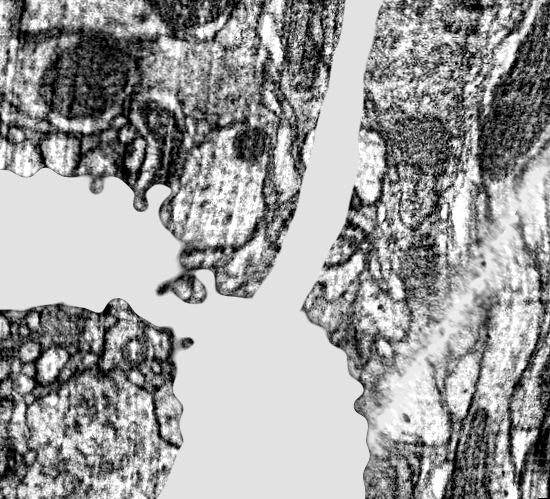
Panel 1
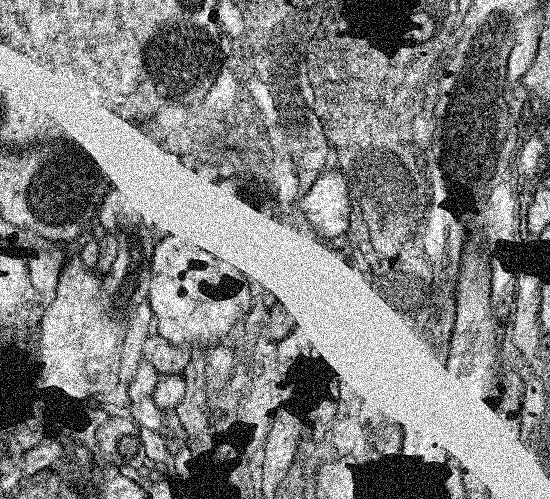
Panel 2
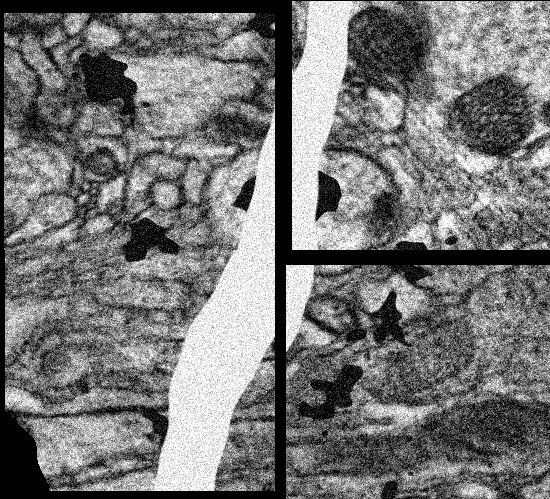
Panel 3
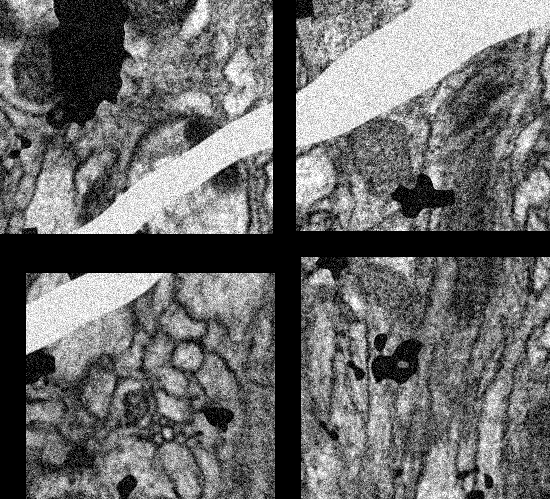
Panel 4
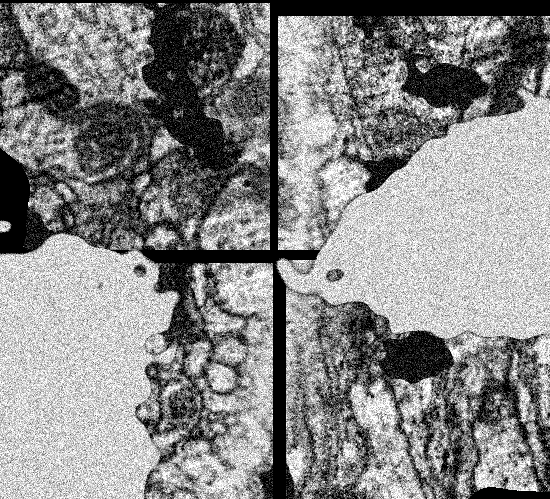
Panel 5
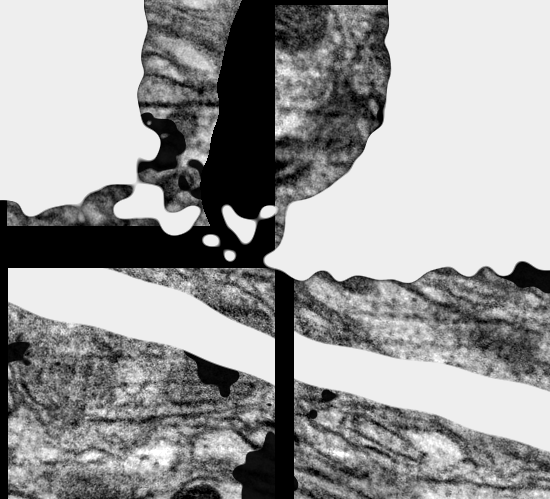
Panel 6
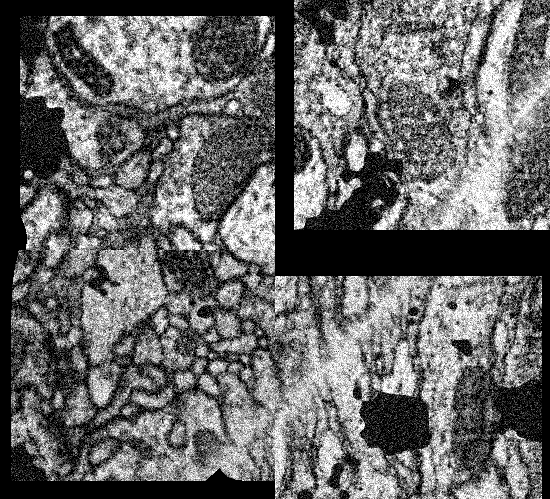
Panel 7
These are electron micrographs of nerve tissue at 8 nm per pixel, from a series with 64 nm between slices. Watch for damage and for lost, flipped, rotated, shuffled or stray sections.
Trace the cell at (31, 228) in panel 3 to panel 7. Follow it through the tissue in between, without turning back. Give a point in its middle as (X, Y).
(236, 401)

